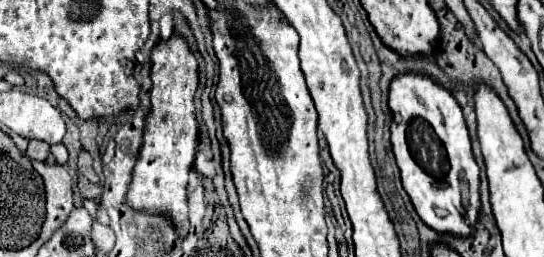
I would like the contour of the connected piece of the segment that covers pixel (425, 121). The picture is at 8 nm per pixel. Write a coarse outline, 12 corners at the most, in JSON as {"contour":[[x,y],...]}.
{"contour":[[398,74],[388,104],[422,222],[470,238],[480,168],[446,88]]}

